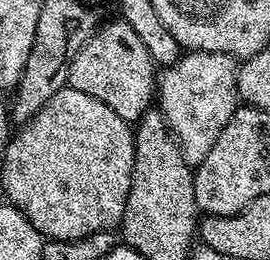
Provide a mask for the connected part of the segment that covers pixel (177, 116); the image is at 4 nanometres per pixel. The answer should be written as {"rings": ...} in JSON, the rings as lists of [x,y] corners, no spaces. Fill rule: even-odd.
{"rings":[[[183,55],[175,64],[164,66],[157,77],[159,112],[165,116],[170,133],[181,146],[181,154],[190,167],[203,163],[207,151],[215,147],[219,131],[227,127],[231,115],[239,107],[237,95],[236,57],[224,55]]]}

